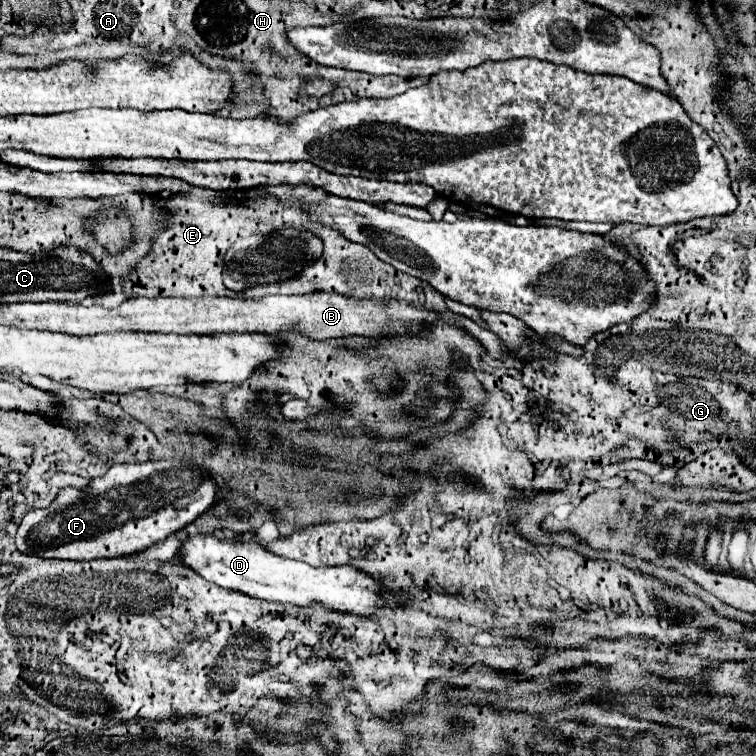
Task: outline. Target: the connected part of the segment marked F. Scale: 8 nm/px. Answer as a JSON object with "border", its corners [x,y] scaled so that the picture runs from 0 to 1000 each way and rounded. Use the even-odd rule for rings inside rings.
{"border":[[[230,606],[196,608],[188,614],[151,614],[138,630],[122,632],[111,646],[82,646],[63,672],[40,675],[24,696],[21,725],[32,733],[77,741],[127,741],[169,735],[246,698],[275,672],[280,672],[288,656],[299,656],[299,646],[296,640],[288,640],[275,616]]]}

